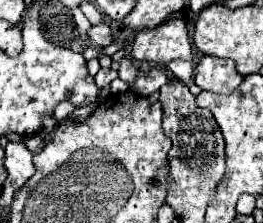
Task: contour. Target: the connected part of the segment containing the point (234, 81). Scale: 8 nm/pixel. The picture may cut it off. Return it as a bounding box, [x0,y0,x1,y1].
[194,57,242,93]

